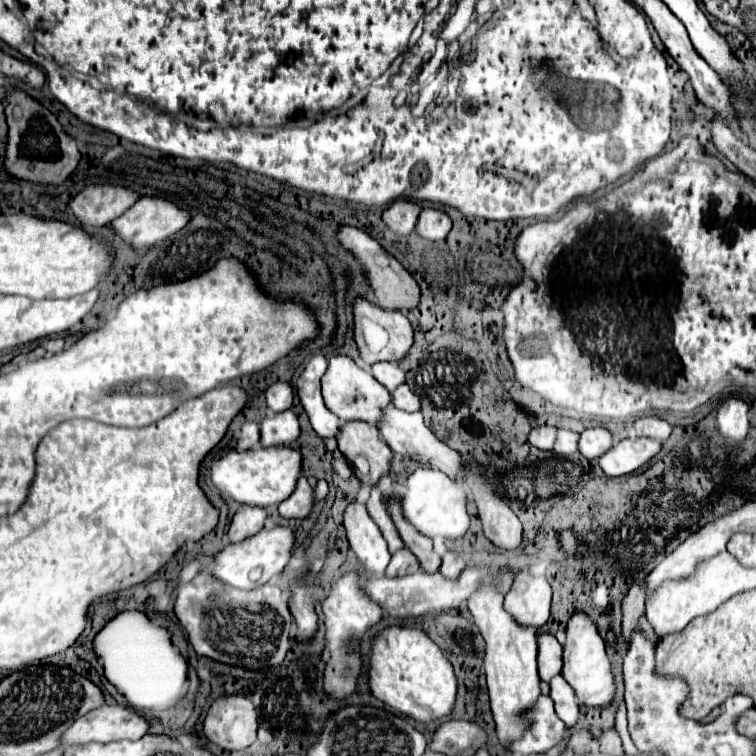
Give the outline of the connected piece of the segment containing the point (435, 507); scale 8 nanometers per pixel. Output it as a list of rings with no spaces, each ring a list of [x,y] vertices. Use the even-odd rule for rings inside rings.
[[[418,468],[406,480],[406,494],[400,500],[404,518],[428,538],[462,538],[470,526],[470,516],[466,512],[466,490],[462,480],[450,480],[444,472],[432,468]]]

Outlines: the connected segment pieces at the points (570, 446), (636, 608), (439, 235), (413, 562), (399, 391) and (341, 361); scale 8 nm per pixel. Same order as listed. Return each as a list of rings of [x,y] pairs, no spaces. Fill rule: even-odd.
[[[558,430],[556,442],[554,442],[554,452],[568,456],[574,454],[578,450],[578,434],[570,432],[570,430]]]
[[[642,582],[634,584],[630,588],[630,592],[624,598],[622,612],[624,612],[624,620],[622,620],[624,638],[626,638],[626,642],[630,642],[630,632],[632,632],[634,624],[636,624],[636,620],[644,614],[644,590],[642,590]]]
[[[424,208],[420,212],[420,218],[416,222],[416,234],[424,240],[432,240],[432,242],[440,242],[446,240],[448,232],[452,228],[452,220],[440,212],[440,210],[432,210],[432,208]]]
[[[402,548],[402,550],[398,550],[398,552],[392,556],[392,560],[390,560],[388,568],[386,568],[386,576],[388,576],[388,578],[408,576],[408,574],[418,572],[418,568],[420,568],[420,564],[418,564],[416,556],[414,556],[408,548]]]
[[[404,384],[404,386],[398,386],[398,388],[392,392],[392,404],[394,404],[398,410],[404,410],[404,412],[418,412],[418,410],[420,410],[420,400],[418,400],[418,396],[414,396],[406,384]]]
[[[332,356],[328,362],[328,370],[322,376],[322,396],[326,408],[336,414],[340,420],[364,420],[368,424],[376,424],[382,416],[382,410],[390,404],[390,392],[376,382],[376,378],[358,368],[348,356]]]

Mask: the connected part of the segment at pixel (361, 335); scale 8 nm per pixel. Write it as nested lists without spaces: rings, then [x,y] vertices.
[[[362,298],[354,302],[352,312],[354,312],[354,340],[358,346],[362,346],[360,356],[364,358],[364,362],[374,364],[380,360],[402,360],[404,358],[404,354],[412,346],[412,326],[402,312],[398,310],[384,312],[380,306],[370,304]]]

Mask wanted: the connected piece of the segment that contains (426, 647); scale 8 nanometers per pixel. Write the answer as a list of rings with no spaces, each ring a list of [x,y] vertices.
[[[398,626],[382,630],[374,640],[370,656],[370,688],[374,698],[390,706],[394,712],[422,724],[450,716],[454,712],[458,692],[452,664],[428,634],[418,628]]]

